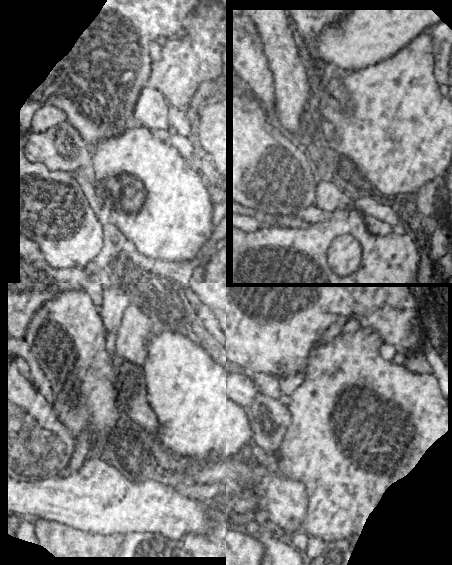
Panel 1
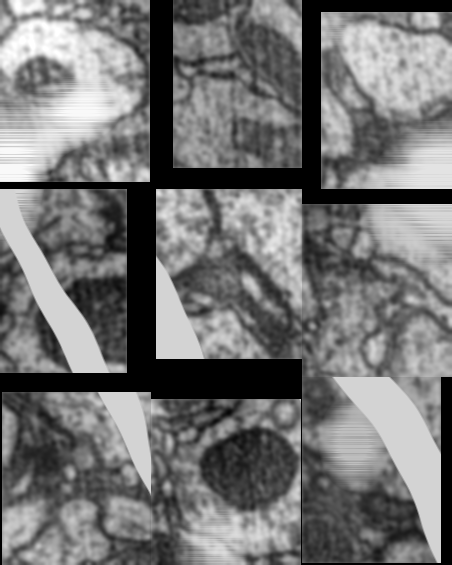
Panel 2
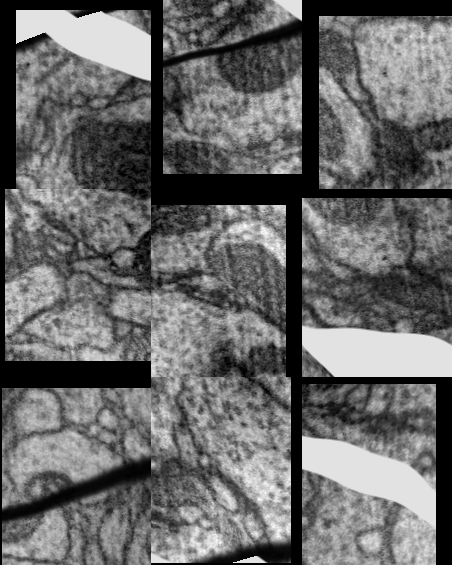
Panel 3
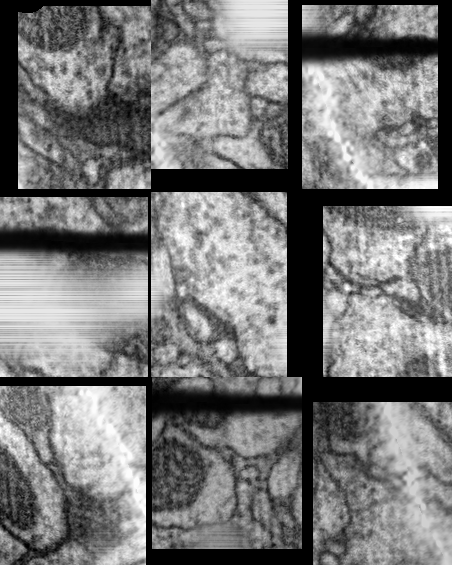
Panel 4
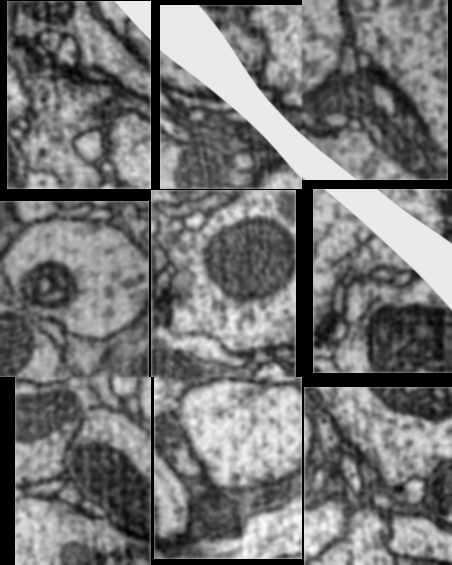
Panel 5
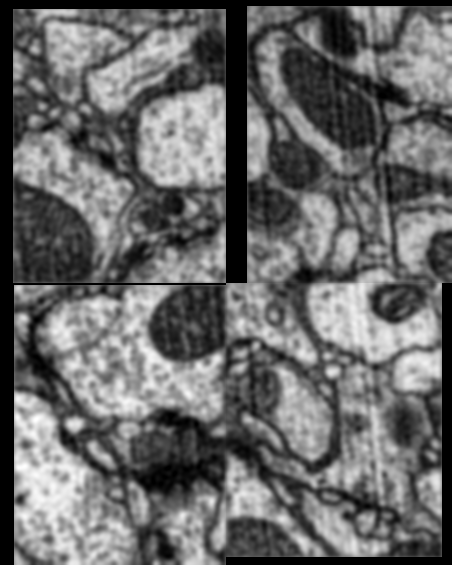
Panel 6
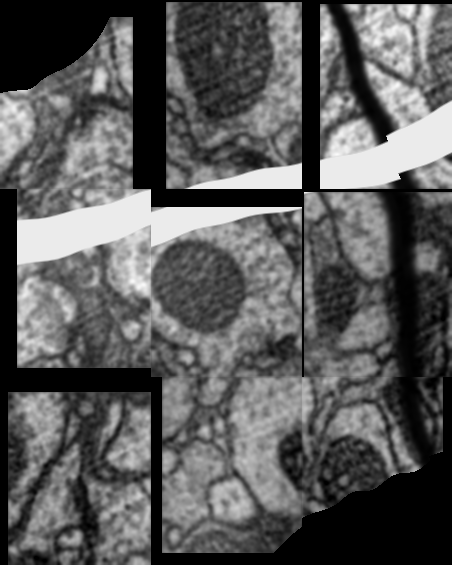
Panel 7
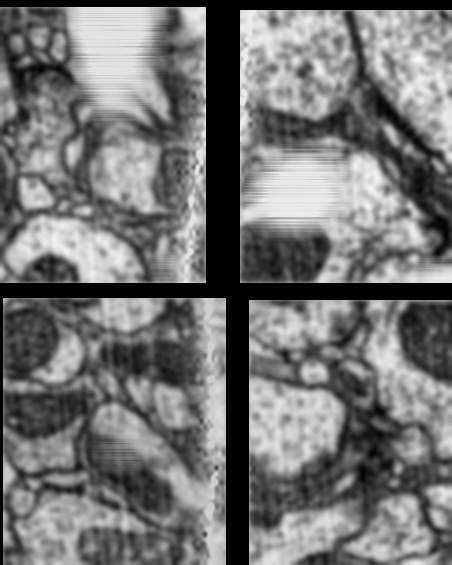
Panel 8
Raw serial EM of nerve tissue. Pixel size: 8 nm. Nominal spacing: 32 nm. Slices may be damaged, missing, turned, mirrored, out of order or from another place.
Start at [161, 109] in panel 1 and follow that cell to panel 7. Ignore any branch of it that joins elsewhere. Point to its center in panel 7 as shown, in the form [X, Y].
[231, 502]

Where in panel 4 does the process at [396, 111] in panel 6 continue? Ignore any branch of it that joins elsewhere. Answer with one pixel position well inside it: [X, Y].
[404, 289]

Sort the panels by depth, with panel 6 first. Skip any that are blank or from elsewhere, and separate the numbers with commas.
6, 4, 3, 7, 5, 2, 8, 1

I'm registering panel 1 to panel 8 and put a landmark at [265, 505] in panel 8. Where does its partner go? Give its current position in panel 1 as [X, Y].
[140, 467]

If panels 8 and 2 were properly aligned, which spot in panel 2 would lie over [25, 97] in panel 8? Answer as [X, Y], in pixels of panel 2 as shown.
[327, 297]

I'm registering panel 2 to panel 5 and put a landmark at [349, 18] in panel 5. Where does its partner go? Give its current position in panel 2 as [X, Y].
[211, 202]

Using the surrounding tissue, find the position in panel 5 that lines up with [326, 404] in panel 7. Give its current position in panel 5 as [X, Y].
[66, 345]

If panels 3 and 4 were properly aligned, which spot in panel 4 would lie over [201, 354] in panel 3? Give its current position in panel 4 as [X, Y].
[399, 363]

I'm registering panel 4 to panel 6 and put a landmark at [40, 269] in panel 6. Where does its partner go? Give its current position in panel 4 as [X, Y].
[114, 272]

